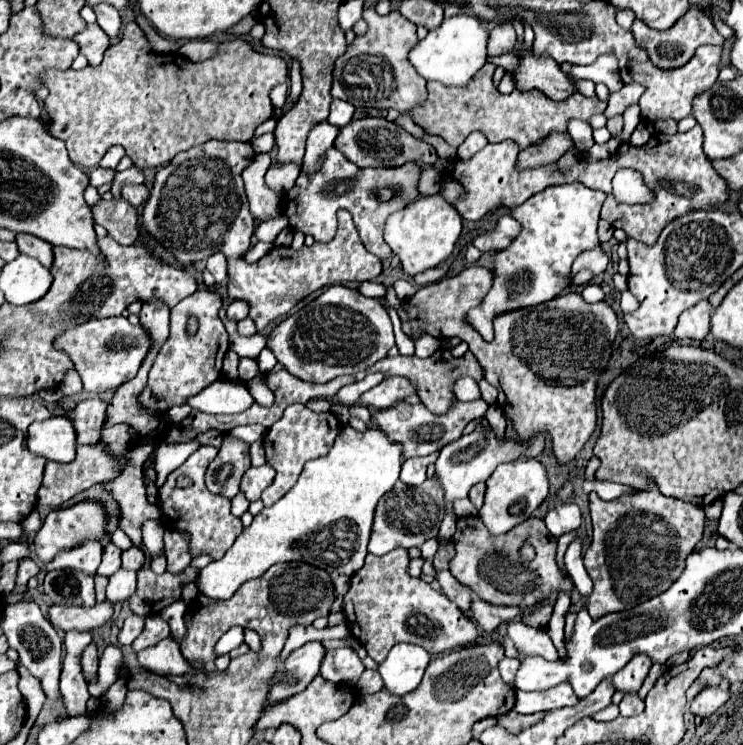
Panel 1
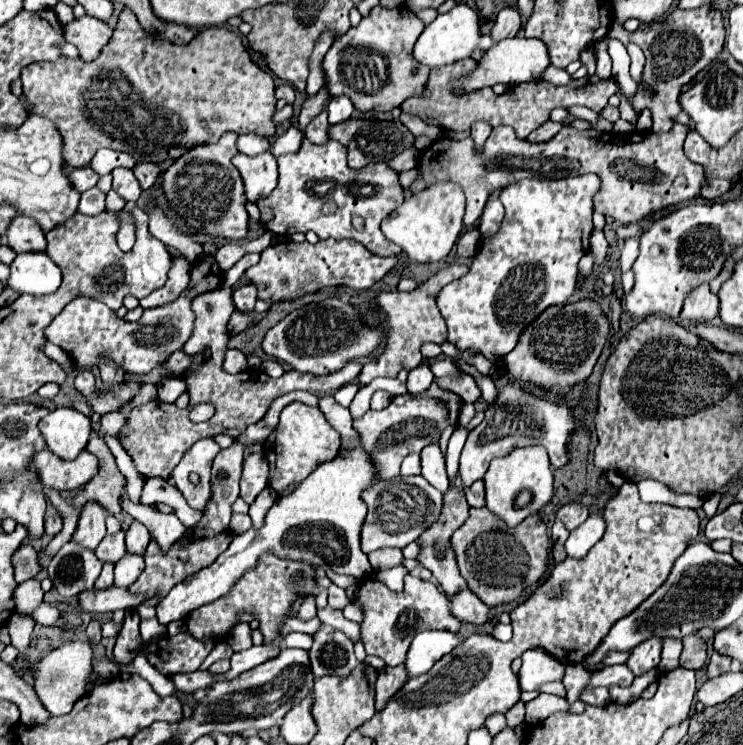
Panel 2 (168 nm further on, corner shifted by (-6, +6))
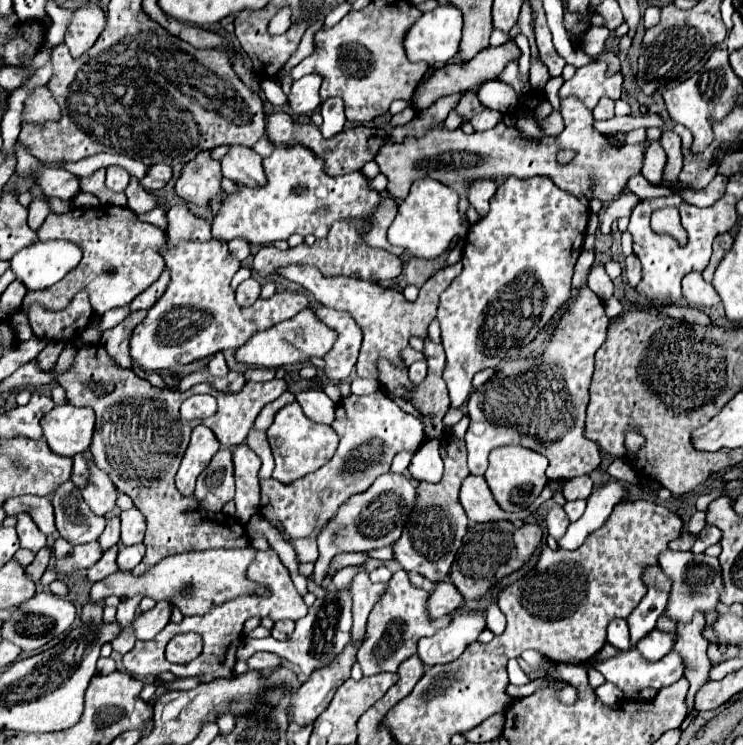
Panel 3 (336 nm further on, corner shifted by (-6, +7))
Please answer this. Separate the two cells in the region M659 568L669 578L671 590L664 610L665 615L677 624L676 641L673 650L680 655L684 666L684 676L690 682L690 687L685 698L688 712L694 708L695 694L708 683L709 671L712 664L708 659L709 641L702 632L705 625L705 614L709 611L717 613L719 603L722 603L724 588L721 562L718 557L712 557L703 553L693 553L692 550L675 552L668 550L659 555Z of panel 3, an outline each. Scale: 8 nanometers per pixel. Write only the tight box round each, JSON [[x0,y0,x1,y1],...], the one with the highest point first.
[[659,550,724,624],[673,614,712,712]]

